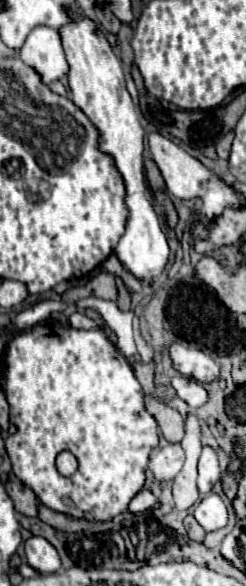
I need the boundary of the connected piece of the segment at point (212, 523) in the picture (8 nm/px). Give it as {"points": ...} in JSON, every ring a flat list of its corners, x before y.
{"points":[[217,494,205,496,197,504,197,508,193,508,193,516,205,528,205,532,219,530,219,528,227,526,227,520,229,520,227,506,225,506,225,502]]}

